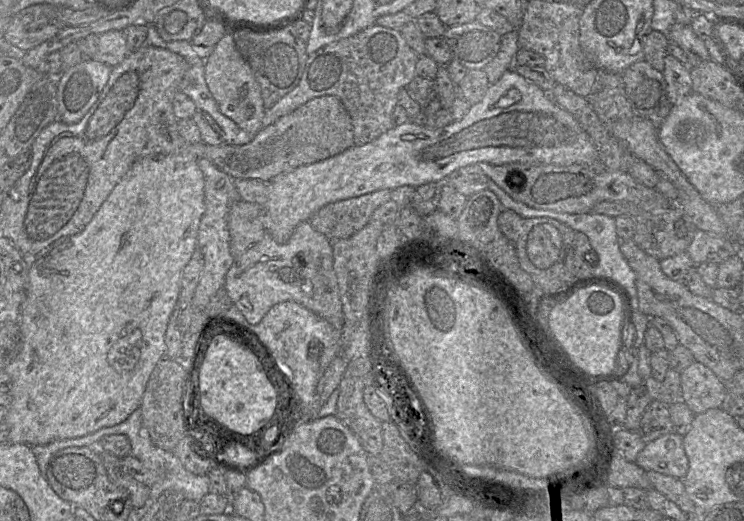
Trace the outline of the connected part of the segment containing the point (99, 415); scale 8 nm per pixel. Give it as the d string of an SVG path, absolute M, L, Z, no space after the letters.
M179 153L150 155L136 160L82 232L58 239L35 256L36 260L28 273L27 297L18 320L22 333L22 348L4 369L12 379L12 386L8 392L12 402L4 419L10 429L8 443L35 446L82 437L120 424L140 407L154 368L166 357L165 334L170 317L178 305L182 272L198 249L198 230L205 212L205 194L204 177L197 159L199 158L192 154Z

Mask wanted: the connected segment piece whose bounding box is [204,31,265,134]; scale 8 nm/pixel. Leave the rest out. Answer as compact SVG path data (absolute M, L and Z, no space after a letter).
M230 31L219 40L212 54L204 61L204 75L207 86L223 115L251 134L256 134L263 128L265 108L260 85L250 65L237 49Z

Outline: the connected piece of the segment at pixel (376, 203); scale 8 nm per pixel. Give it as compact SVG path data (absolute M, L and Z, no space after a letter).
M384 189L337 201L322 207L309 222L330 241L346 239L365 227L373 212L389 200L391 190Z

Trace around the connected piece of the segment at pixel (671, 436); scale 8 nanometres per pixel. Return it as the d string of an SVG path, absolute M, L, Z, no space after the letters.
M672 432L646 443L635 463L645 471L683 479L688 471L688 458L682 439L683 436Z

